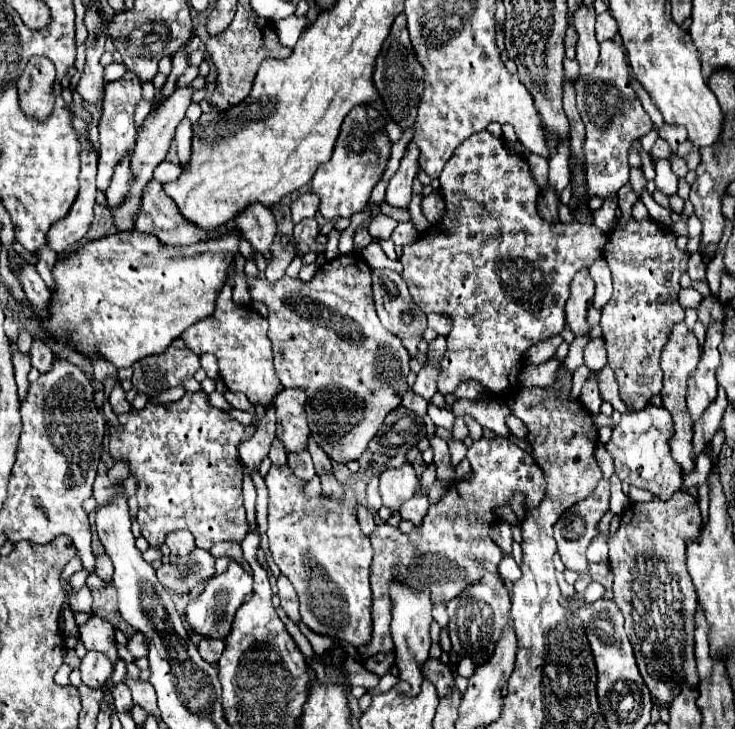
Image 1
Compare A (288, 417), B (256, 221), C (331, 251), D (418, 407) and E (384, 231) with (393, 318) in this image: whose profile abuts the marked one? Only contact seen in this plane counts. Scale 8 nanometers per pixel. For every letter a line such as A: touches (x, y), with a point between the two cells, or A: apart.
A: apart
B: apart
C: apart
D: apart
E: apart

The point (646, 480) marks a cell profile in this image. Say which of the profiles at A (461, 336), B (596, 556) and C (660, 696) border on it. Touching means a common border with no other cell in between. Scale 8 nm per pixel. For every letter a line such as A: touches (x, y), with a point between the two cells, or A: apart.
A: apart
B: apart
C: touches (669, 497)

